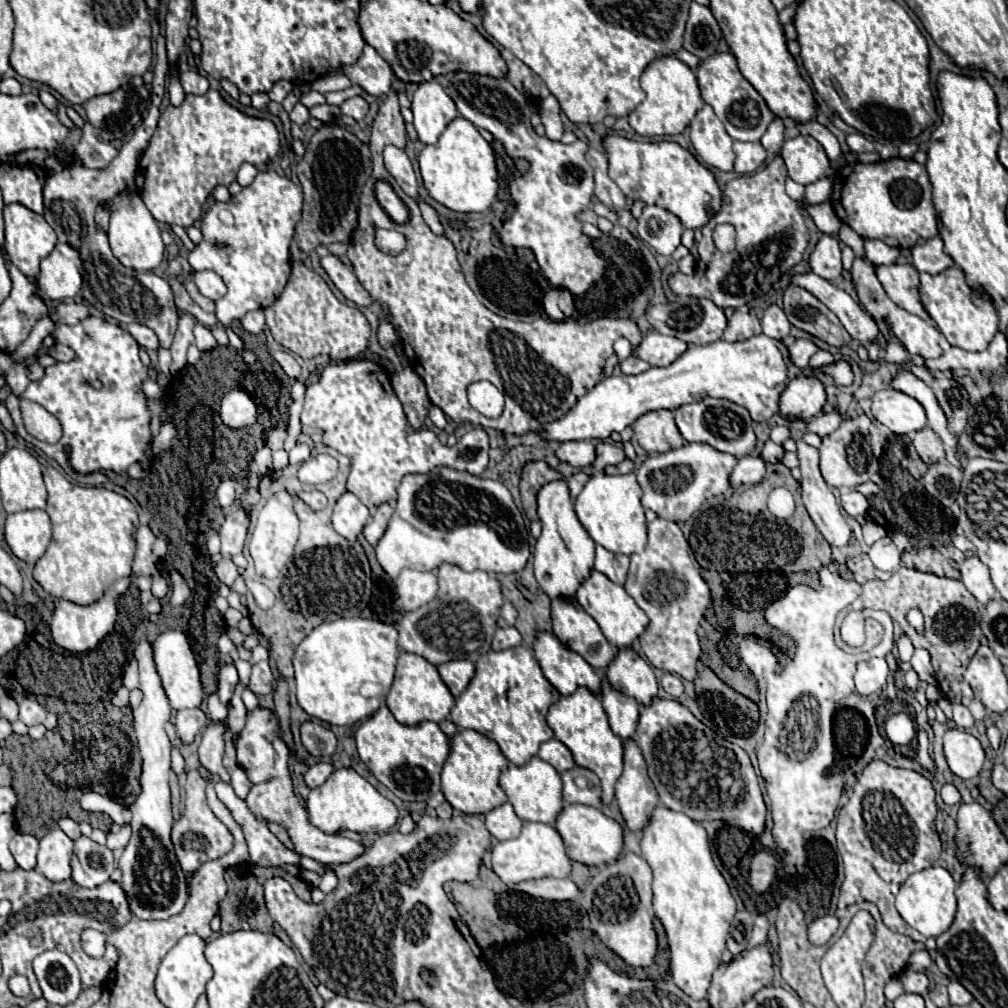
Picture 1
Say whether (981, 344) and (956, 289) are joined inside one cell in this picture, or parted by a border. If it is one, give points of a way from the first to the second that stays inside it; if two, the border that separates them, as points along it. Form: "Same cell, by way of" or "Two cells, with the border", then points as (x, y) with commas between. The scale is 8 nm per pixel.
Same cell, by way of (965, 316)

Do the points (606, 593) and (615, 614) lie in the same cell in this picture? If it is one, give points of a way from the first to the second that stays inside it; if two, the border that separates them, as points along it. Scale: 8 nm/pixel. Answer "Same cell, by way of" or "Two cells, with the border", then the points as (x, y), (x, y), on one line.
Same cell, by way of (612, 606)

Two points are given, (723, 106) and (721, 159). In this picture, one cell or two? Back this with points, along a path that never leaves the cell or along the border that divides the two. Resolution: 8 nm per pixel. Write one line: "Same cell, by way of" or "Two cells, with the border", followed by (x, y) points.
Two cells, with the border (705, 104), (712, 106), (714, 113), (722, 121), (728, 135), (733, 140)

